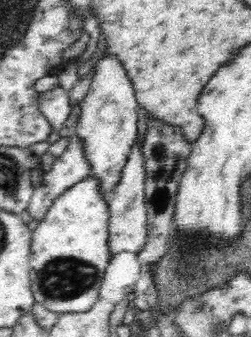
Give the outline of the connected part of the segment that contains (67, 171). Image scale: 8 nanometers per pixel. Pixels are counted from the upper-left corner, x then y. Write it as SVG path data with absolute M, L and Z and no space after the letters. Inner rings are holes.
M75 132L67 138L64 151L55 157L51 169L46 171L42 183L35 189L28 205L30 215L39 222L58 194L90 174L92 162L86 152L86 138Z

